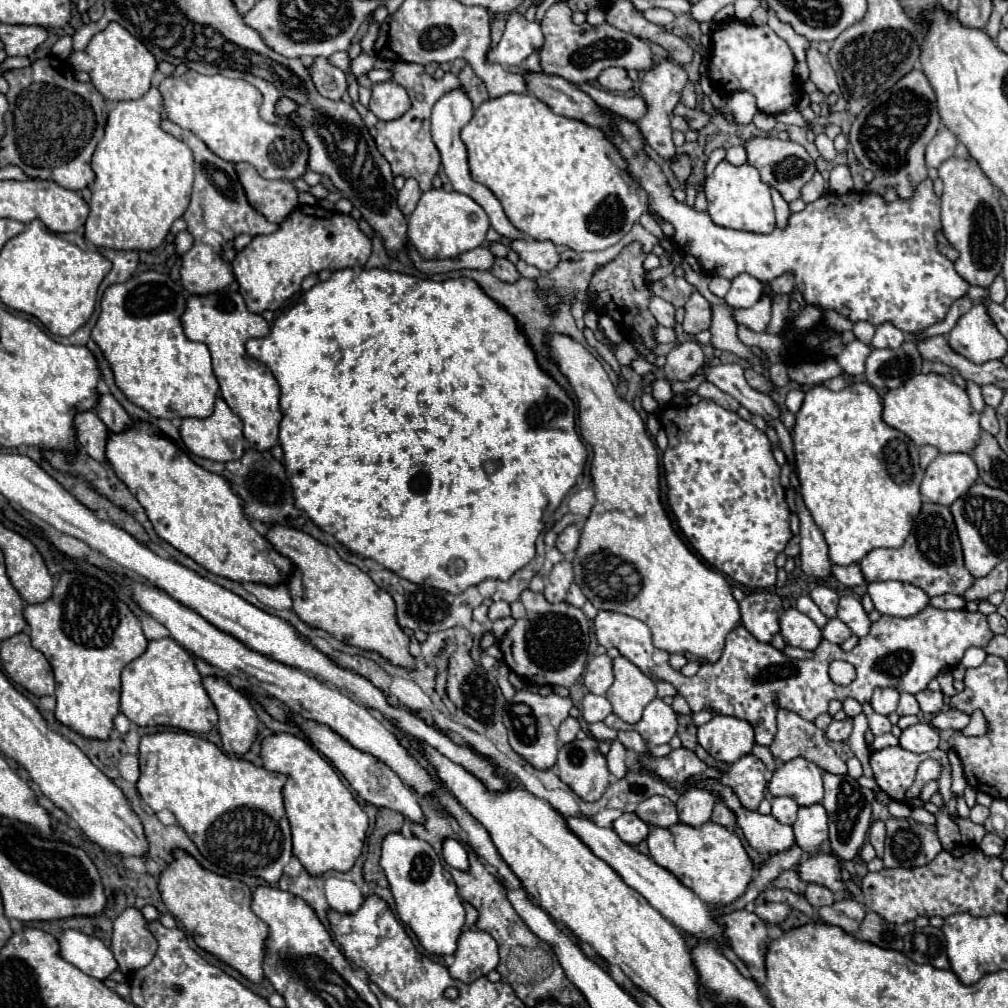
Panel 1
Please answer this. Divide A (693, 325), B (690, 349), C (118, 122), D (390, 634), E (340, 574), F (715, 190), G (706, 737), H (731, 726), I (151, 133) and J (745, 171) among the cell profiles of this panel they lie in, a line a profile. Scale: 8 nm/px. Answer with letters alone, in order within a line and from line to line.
A
B
C I
D E
F J
G H

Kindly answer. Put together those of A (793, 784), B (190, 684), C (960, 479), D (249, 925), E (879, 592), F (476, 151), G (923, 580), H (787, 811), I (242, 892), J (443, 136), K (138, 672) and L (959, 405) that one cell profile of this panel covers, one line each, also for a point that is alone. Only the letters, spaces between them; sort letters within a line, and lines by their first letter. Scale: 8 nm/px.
A
B K
C
D I
E
F
G
H
J
L

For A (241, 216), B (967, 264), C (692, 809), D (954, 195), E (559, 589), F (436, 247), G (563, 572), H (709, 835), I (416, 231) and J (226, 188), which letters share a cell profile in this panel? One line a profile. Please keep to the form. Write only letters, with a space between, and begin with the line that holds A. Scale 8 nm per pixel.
A J
B D
C
E G
F I
H

